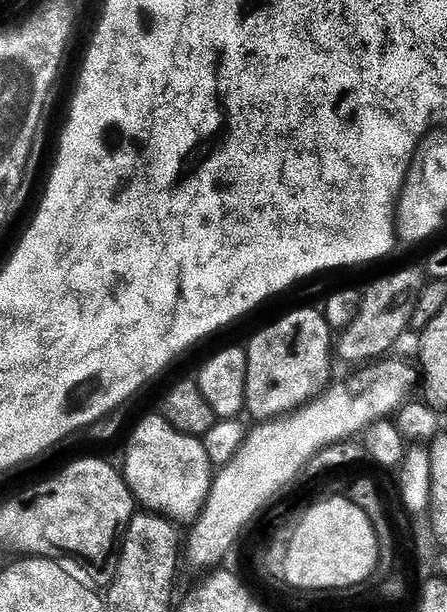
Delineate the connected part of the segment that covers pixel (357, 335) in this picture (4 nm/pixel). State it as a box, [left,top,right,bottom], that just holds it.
[336,272,414,362]

